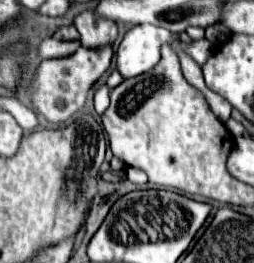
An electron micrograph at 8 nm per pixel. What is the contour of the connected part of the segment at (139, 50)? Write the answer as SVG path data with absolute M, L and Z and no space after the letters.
M154 25L132 27L116 49L116 69L124 79L150 71L160 57L162 43L170 41L170 31Z

